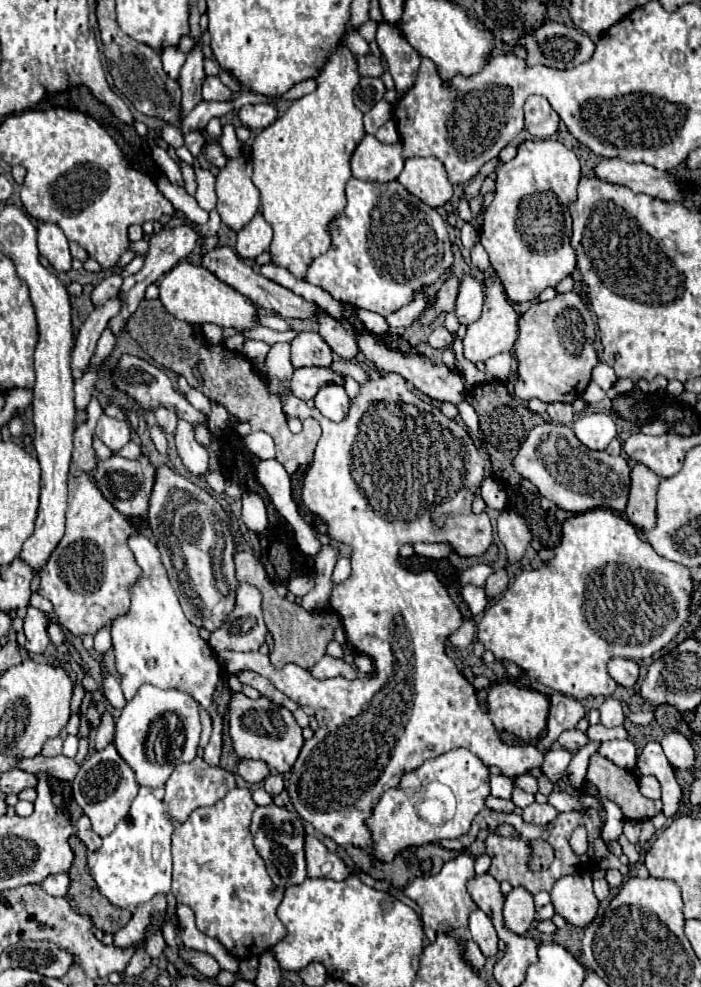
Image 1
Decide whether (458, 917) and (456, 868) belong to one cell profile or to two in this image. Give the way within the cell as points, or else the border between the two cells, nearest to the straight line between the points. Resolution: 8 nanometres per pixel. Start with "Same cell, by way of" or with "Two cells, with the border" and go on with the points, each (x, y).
Same cell, by way of (458, 893)

